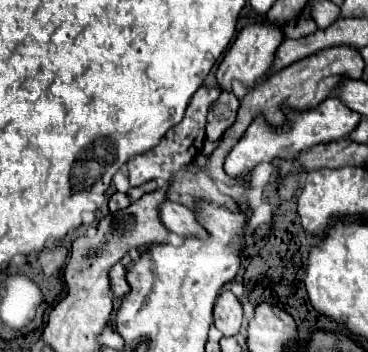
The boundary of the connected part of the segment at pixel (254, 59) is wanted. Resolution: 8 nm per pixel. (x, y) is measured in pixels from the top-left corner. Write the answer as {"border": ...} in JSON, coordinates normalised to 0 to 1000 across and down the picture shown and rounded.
{"border":[[[688,68],[655,85],[655,97],[644,102],[639,125],[628,131],[628,142],[611,153],[611,165],[601,170],[595,193],[590,193],[590,239],[606,261],[628,261],[628,239],[633,227],[649,227],[660,244],[688,244],[698,222],[709,222],[736,176],[742,176],[742,153],[753,142],[753,131],[769,119],[769,97],[764,80],[753,74],[731,74],[731,68]]]}

